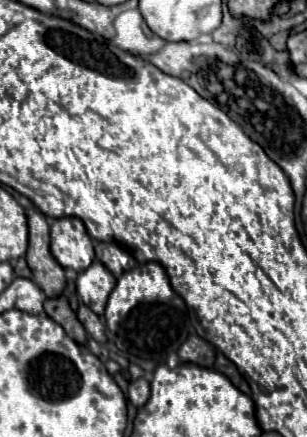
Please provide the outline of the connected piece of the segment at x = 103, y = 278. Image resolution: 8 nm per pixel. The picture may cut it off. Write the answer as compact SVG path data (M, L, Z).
M93 261L91 267L87 267L85 271L79 273L77 293L79 293L81 301L89 309L93 309L93 313L103 315L109 293L113 291L115 283L117 283L117 279L109 273L109 269L105 269L105 265L101 265L101 261Z

